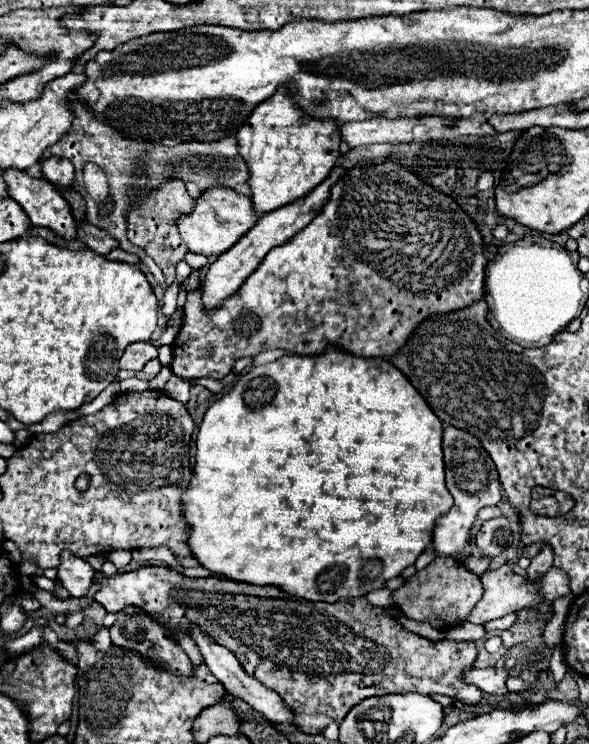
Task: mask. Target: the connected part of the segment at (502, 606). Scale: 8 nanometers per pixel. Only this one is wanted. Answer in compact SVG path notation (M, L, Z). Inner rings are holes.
M504 564L498 570L484 572L484 576L480 576L480 580L482 580L482 586L484 586L484 594L478 600L478 604L474 606L474 610L470 612L470 616L466 618L468 622L474 622L474 624L486 624L490 620L502 618L502 616L506 616L510 612L520 612L524 608L540 608L542 602L544 604L552 604L556 598L562 598L562 596L570 594L568 574L562 572L556 566L552 566L546 572L546 576L542 576L538 580L528 580L524 576L514 574L512 568L510 568L510 564Z

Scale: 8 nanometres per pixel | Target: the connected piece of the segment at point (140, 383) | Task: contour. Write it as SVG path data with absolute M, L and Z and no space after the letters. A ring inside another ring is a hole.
M132 377L119 382L121 391L125 392L144 392L148 390L148 380Z

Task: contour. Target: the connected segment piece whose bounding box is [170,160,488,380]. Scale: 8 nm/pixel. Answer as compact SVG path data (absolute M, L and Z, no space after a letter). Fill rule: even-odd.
M396 160L350 168L332 186L322 212L288 242L272 248L256 272L224 306L214 312L204 312L200 292L194 290L188 294L184 326L172 344L174 358L170 368L186 380L202 376L220 380L238 358L254 356L264 346L294 354L318 354L328 344L338 344L354 356L390 358L424 320L484 300L486 262L478 226L452 196L436 190ZM370 236L378 236L378 242L372 242ZM390 280L404 280L404 286Z

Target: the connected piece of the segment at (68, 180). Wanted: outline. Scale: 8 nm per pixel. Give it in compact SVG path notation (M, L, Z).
M50 156L46 160L40 162L42 166L42 174L48 182L56 184L56 186L70 186L74 182L74 166L70 160L66 158L58 158L58 156Z

